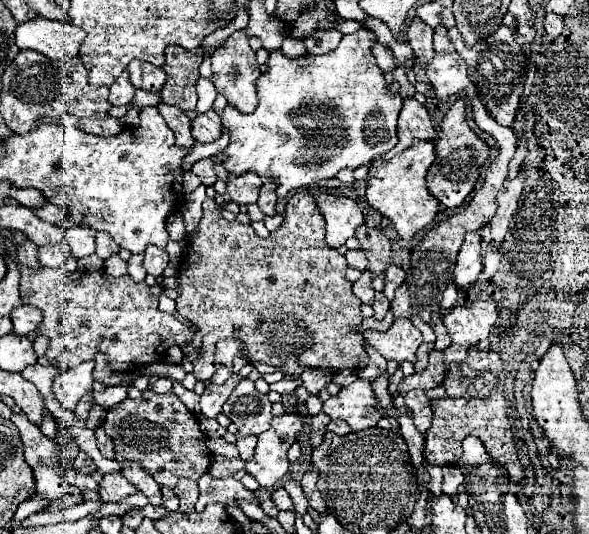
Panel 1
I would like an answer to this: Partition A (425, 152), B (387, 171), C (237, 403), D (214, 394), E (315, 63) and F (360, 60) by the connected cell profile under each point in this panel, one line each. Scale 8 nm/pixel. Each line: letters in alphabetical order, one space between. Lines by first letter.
A B
C
D
E F

